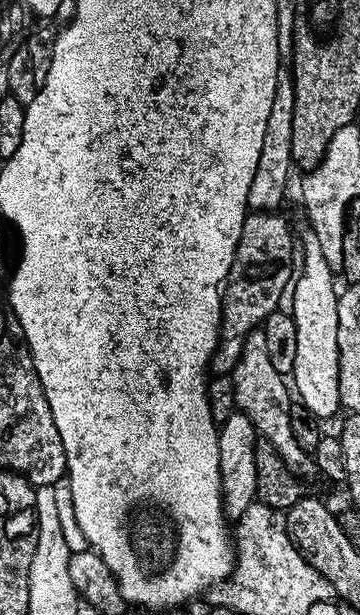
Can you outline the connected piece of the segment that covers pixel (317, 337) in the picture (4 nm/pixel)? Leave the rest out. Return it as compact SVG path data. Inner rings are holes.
M310 230L299 233L298 248L304 251L301 277L294 289L293 312L294 330L298 330L298 351L294 357L294 370L290 377L299 403L311 410L321 422L327 422L336 411L341 411L338 370L338 287L334 269L328 265L322 254L318 234ZM300 395L300 396L299 396Z

